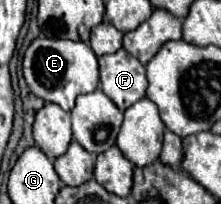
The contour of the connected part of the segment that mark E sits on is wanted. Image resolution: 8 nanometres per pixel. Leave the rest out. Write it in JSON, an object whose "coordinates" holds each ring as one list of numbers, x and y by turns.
{"coordinates":[[38,37,32,41,32,45,26,49,24,61,24,77,28,83,28,89,48,101,60,105,64,111,70,111,74,107,74,101,78,95,92,93,98,87,100,75,98,75,98,61,94,51,82,43,82,41,64,41,64,39,46,39]]}

